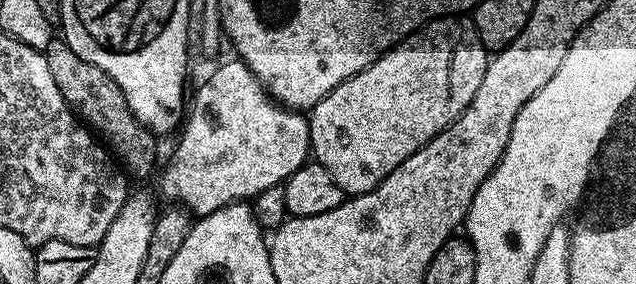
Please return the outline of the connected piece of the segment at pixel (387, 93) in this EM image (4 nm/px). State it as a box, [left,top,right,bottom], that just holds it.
[309,18,488,197]

